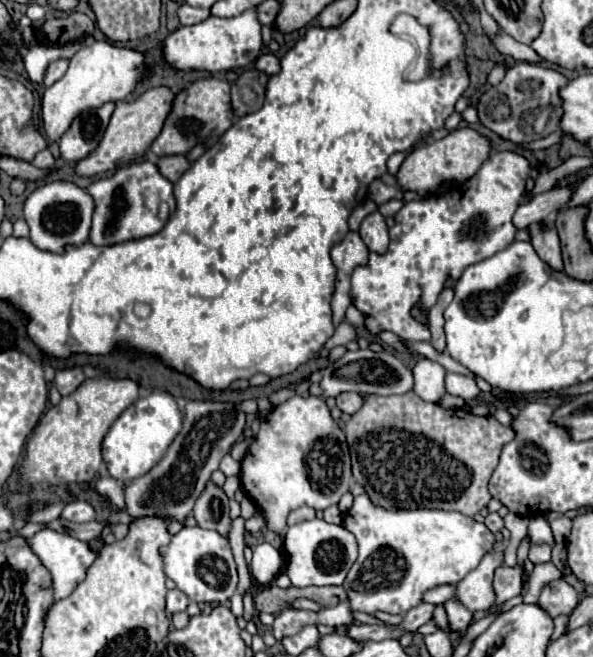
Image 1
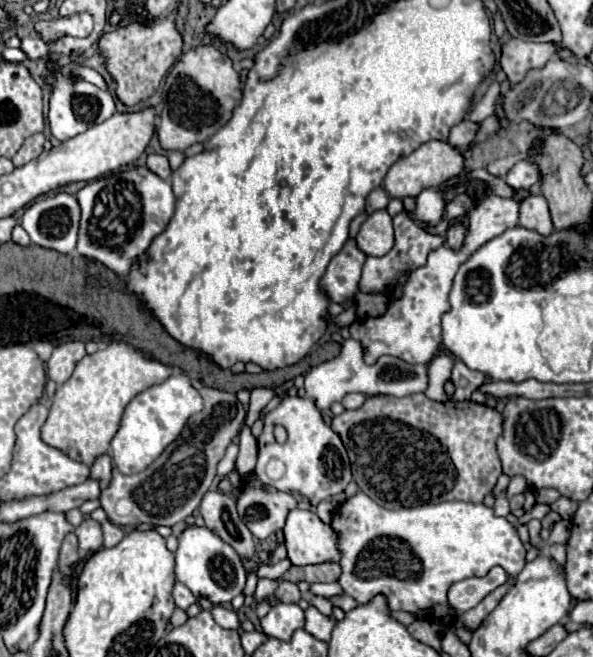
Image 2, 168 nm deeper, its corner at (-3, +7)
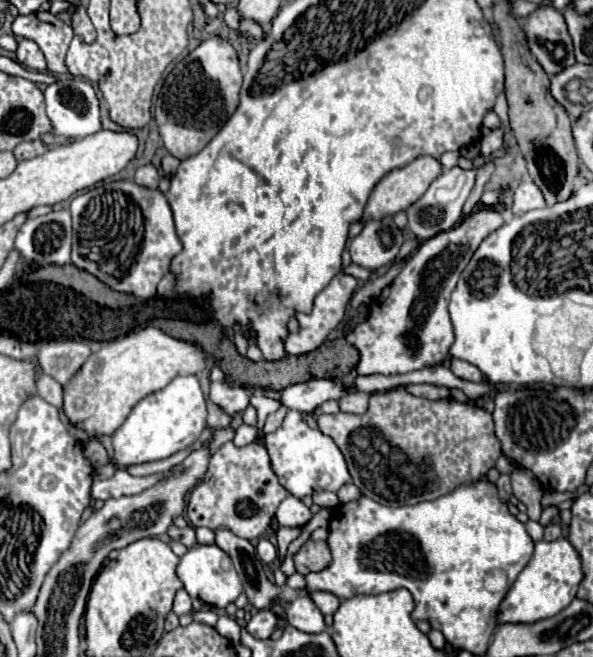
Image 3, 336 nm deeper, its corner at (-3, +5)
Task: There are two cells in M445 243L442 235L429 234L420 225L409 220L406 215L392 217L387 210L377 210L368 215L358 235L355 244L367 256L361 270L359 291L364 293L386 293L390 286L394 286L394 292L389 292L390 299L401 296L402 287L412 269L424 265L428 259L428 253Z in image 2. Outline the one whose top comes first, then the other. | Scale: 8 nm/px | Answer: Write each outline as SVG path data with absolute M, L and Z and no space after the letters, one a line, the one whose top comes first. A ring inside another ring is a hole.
M377 210L368 215L358 235L355 244L365 256L385 256L392 251L395 244L393 217L387 210Z
M406 215L393 217L393 228L395 230L395 244L392 251L385 256L367 256L361 270L359 291L364 293L386 293L388 292L386 288L394 286L394 292L392 294L389 292L389 296L390 299L397 299L401 296L402 287L407 280L408 273L412 272L412 269L424 265L428 259L428 253L445 243L444 236L429 234L420 225L416 225L412 220L409 220Z

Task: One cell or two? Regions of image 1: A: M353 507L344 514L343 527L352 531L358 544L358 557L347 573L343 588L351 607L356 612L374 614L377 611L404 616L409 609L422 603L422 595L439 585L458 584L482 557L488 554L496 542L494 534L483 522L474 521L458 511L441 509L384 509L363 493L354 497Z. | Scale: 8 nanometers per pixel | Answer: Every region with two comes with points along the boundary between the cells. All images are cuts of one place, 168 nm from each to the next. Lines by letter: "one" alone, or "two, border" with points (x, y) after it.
A: one

